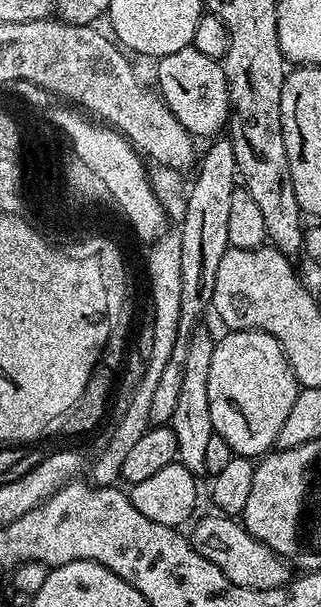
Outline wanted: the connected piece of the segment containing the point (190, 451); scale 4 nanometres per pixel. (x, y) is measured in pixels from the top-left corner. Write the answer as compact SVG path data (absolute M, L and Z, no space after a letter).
M203 330L195 331L188 346L188 358L184 361L184 382L180 386L180 395L176 402L176 410L172 414L169 427L176 434L178 447L177 463L183 464L195 478L206 472L204 457L208 438L214 436L212 426L212 410L208 410L208 369L212 363L212 350L216 343L215 337Z

